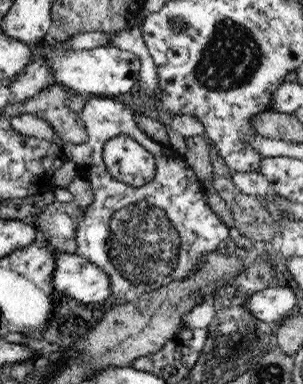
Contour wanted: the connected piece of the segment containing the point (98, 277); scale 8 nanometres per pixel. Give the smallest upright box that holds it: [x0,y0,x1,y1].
[52,250,111,304]

